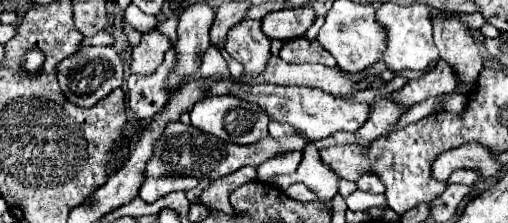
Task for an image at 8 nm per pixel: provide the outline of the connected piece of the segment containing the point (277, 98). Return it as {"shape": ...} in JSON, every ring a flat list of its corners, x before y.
{"shape":[[218,80,212,82,212,86,206,90,206,96,222,96,230,94,248,102,256,102,260,108,268,112,272,120,288,122,302,134,306,134,310,140,328,138,334,132,356,132,368,118,370,118,370,104,366,102,354,102,344,100,340,96,326,94,318,88,306,88,306,86,272,86,272,84,256,84,254,90,242,90,242,84,234,80]]}

